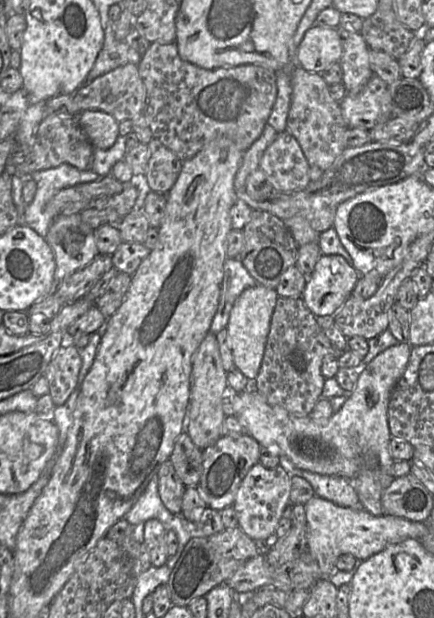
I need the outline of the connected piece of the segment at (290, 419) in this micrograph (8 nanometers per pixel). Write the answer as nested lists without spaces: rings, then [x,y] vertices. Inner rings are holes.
[[[399,342],[371,360],[361,371],[355,390],[348,392],[344,405],[329,418],[324,426],[318,425],[309,416],[295,417],[282,407],[271,406],[257,390],[253,390],[253,383],[250,388],[238,393],[243,397],[245,407],[237,414],[237,419],[244,428],[244,432],[253,437],[261,447],[276,449],[280,456],[287,458],[295,468],[301,470],[353,480],[368,460],[373,459],[380,470],[380,481],[385,490],[395,479],[393,476],[395,460],[390,453],[392,435],[388,422],[388,406],[392,391],[407,367],[411,348],[408,342]]]

